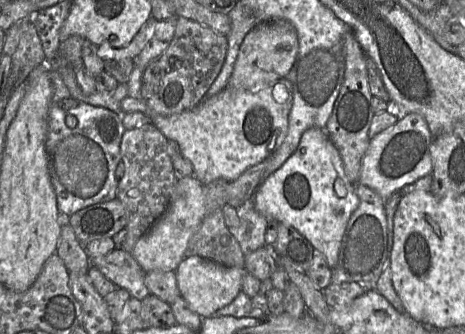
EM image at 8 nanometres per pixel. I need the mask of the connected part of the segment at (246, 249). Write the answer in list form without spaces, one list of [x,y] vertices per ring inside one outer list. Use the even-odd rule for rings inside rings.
[[[253,199],[236,208],[241,220],[238,227],[228,227],[237,239],[245,256],[266,246],[265,232],[268,220],[254,206]]]

